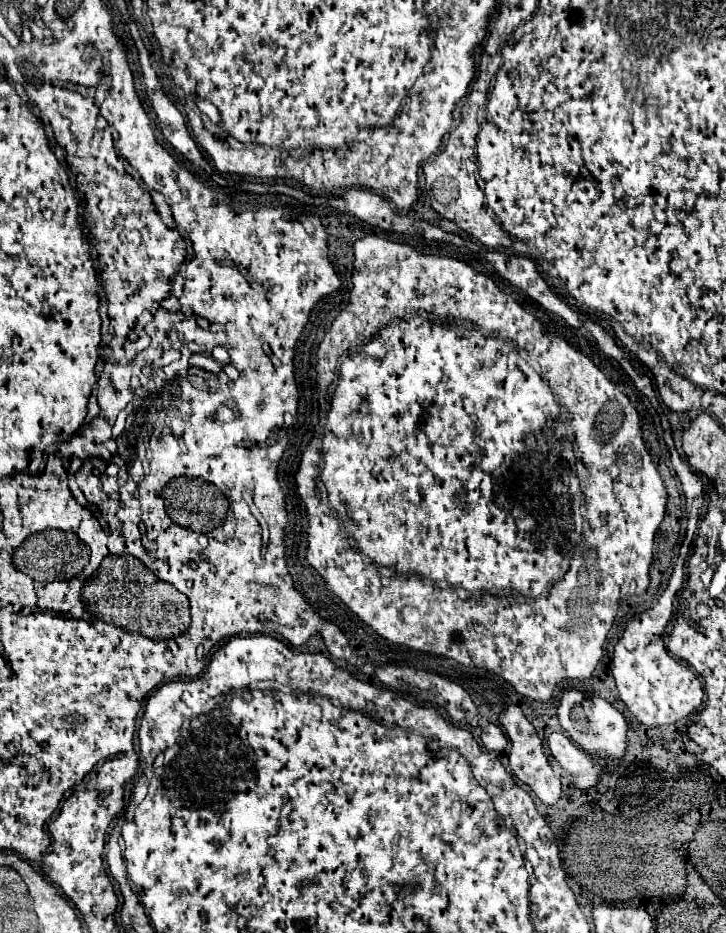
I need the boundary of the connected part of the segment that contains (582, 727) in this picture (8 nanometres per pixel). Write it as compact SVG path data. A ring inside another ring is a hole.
M577 689L565 691L559 699L559 707L557 707L557 719L561 723L561 727L565 729L565 733L579 743L587 753L597 755L597 757L607 757L613 761L619 761L625 753L625 739L627 739L627 723L623 719L623 715L609 705L605 699L601 699L599 695L593 693L581 693Z

